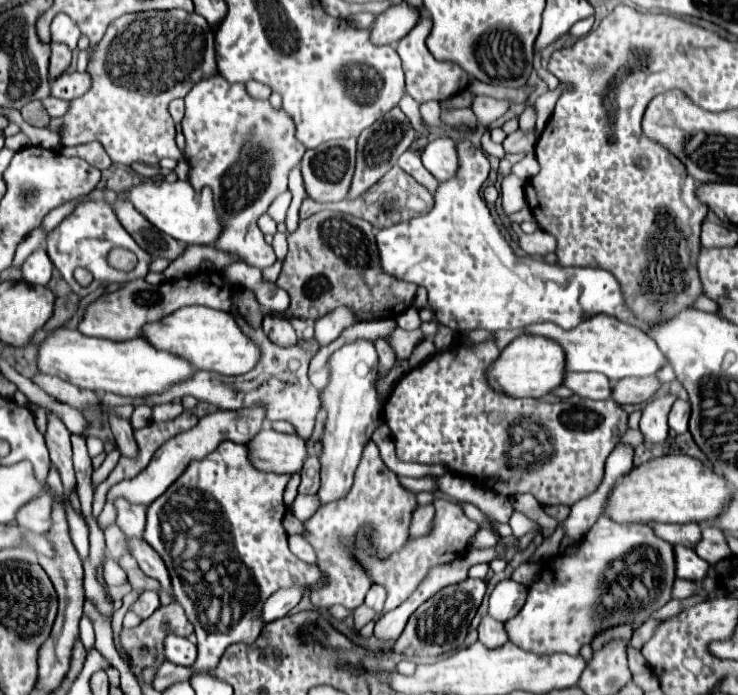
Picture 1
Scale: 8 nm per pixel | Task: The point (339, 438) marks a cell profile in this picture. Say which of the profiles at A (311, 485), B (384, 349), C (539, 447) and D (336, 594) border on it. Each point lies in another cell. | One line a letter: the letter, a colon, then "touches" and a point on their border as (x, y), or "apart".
A: touches (319, 475)
B: touches (378, 359)
C: touches (382, 411)
D: touches (353, 478)

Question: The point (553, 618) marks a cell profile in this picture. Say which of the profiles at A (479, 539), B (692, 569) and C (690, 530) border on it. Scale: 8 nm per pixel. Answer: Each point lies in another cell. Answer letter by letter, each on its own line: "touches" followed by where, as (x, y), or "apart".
A: apart
B: touches (674, 561)
C: touches (657, 536)

